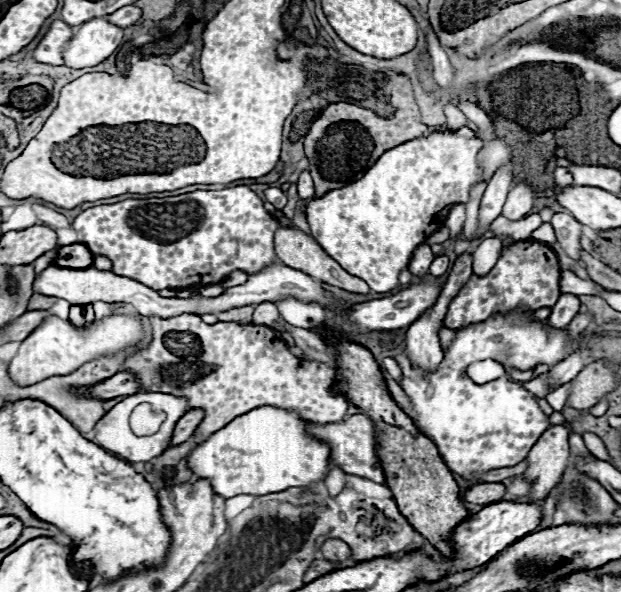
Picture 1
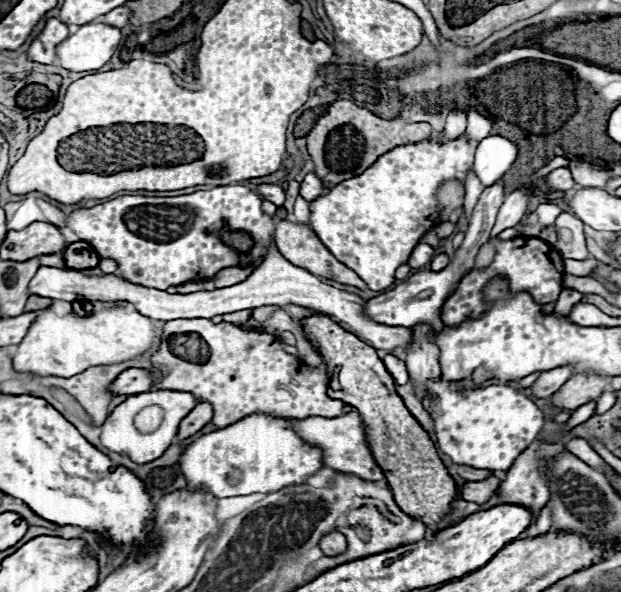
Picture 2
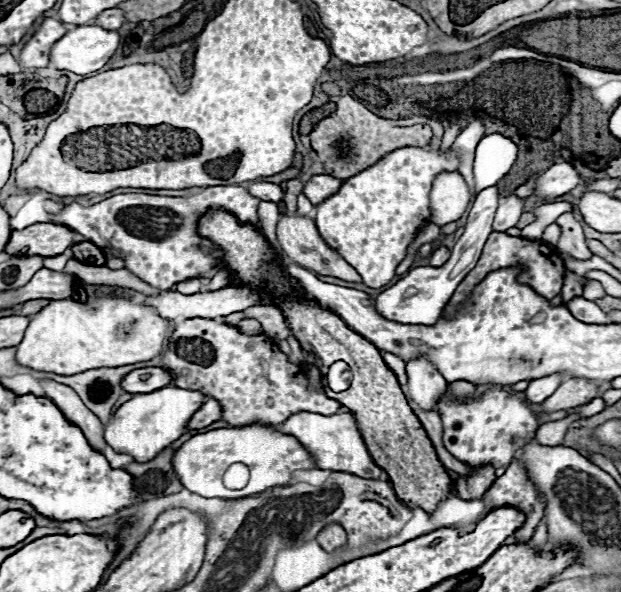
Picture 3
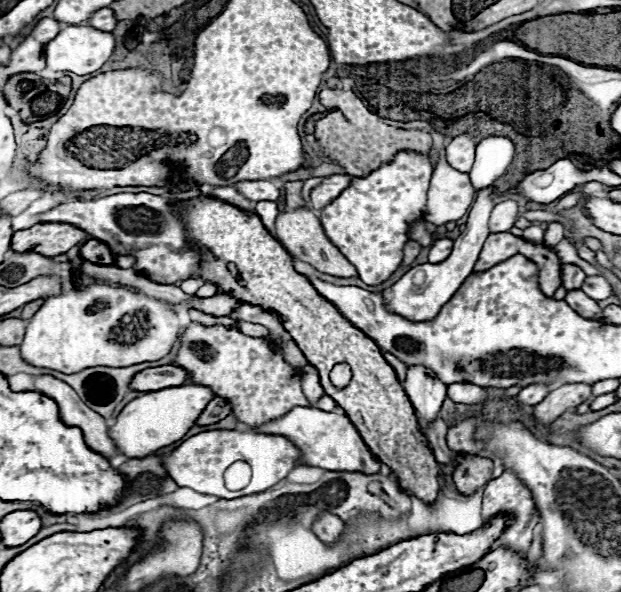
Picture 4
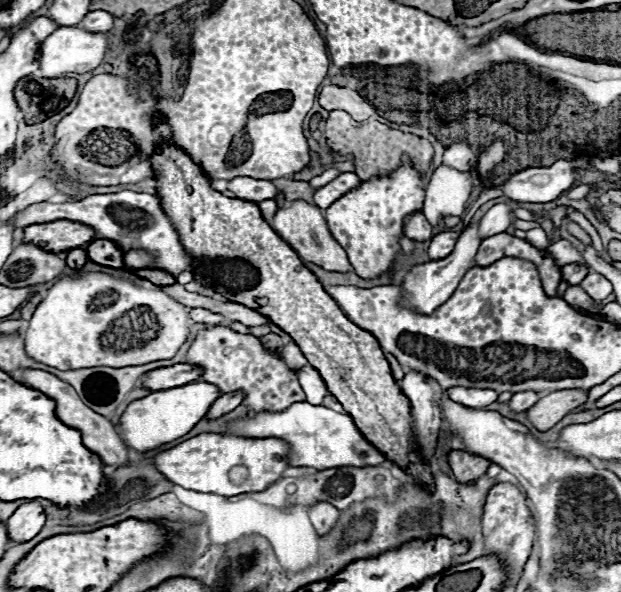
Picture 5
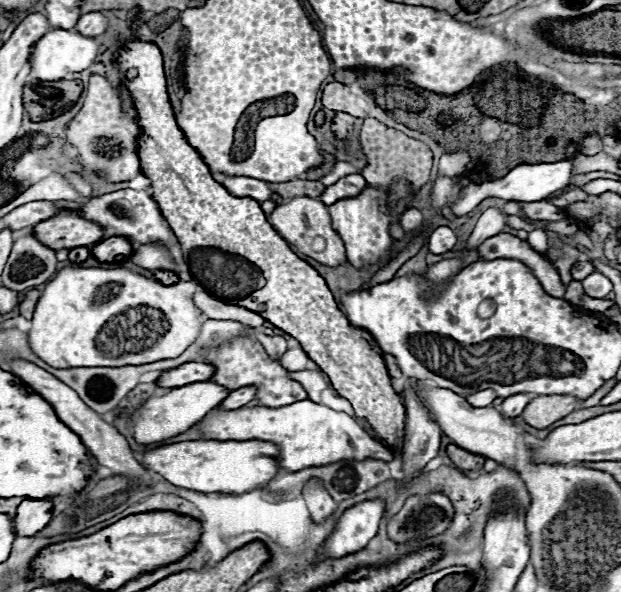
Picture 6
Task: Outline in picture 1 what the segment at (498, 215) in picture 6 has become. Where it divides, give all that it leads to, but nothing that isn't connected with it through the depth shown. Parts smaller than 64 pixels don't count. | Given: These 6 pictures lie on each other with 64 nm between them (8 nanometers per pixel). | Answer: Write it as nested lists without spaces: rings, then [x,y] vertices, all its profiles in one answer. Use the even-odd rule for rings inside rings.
[[[520,182],[510,190],[502,216],[506,216],[508,220],[520,220],[526,214],[530,214],[534,202],[536,202],[536,188],[530,182]]]

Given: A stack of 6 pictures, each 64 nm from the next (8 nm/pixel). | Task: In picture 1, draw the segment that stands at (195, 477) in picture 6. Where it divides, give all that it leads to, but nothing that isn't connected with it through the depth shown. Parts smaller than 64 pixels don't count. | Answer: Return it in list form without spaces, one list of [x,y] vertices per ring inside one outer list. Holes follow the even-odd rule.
[[[254,408],[238,416],[206,442],[198,444],[188,456],[194,478],[208,478],[216,494],[234,498],[240,494],[264,496],[286,488],[306,488],[328,474],[330,448],[308,432],[310,420],[284,408]]]

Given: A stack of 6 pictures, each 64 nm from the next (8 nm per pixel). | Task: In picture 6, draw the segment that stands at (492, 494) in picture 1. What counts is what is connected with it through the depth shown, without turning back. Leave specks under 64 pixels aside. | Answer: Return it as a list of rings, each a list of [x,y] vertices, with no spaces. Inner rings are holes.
[[[450,444],[450,446],[446,448],[446,452],[448,452],[452,464],[454,464],[458,470],[462,470],[462,472],[468,472],[468,470],[482,470],[482,466],[484,466],[484,462],[486,462],[484,456],[466,452],[466,450],[462,450],[462,448],[454,446],[454,444]]]

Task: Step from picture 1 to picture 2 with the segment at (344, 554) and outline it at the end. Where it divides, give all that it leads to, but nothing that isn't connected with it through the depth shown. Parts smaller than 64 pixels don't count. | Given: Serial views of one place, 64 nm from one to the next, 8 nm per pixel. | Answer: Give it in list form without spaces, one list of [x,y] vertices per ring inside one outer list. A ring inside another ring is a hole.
[[[330,532],[320,540],[320,550],[326,556],[340,556],[346,552],[346,538],[340,532]]]

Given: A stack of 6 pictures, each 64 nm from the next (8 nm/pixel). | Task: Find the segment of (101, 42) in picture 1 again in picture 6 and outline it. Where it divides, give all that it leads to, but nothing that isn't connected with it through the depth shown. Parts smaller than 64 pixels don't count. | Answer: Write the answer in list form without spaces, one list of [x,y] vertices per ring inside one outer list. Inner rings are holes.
[[[54,28],[50,30],[46,36],[42,36],[30,54],[30,62],[32,62],[32,78],[46,82],[46,80],[60,80],[64,78],[68,72],[82,72],[86,68],[90,68],[96,58],[98,58],[98,48],[100,44],[96,42],[96,38],[90,36],[82,36],[76,30],[62,30],[62,28]]]

